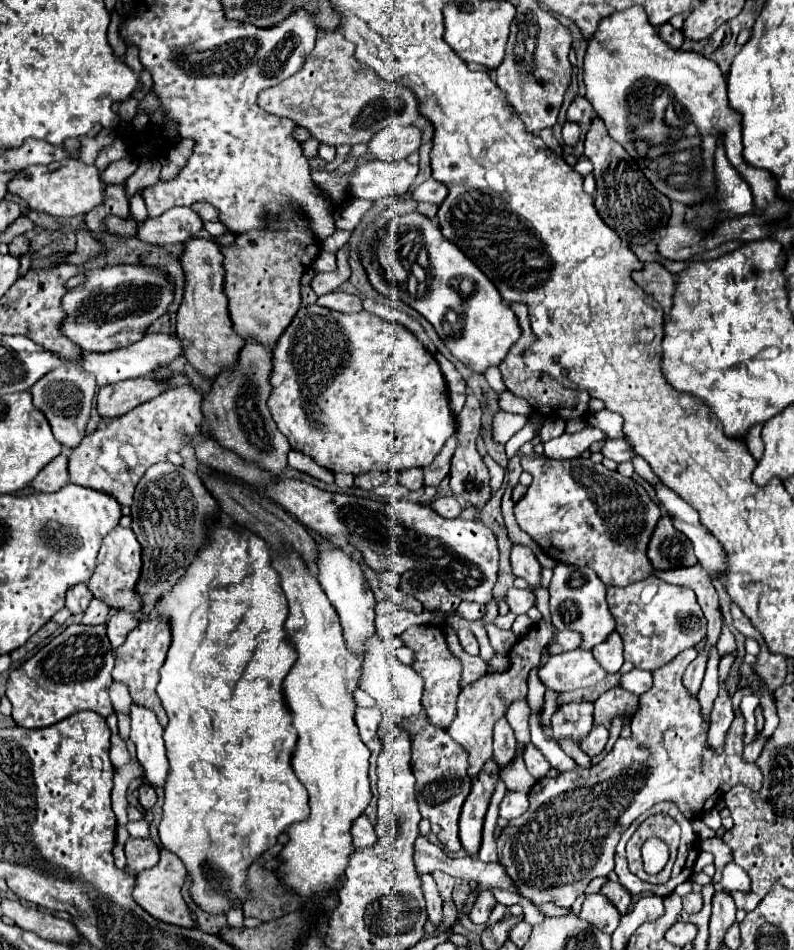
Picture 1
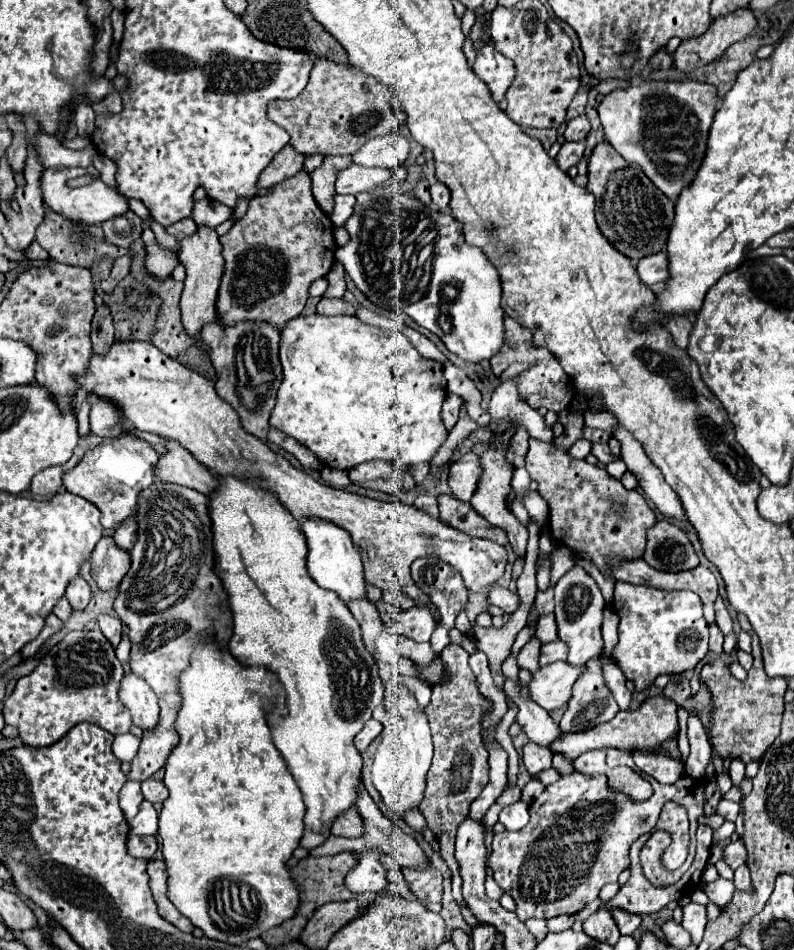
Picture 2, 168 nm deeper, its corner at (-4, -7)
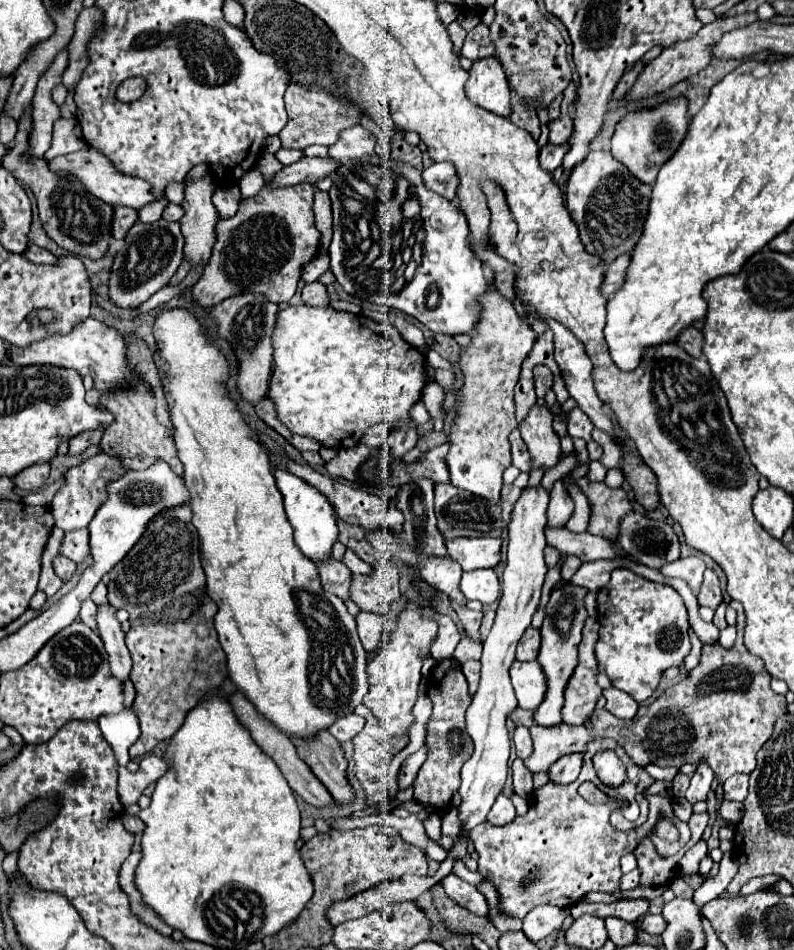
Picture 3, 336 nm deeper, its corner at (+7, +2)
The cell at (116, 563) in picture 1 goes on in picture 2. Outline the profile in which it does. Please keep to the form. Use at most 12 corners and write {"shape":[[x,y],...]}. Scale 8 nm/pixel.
{"shape":[[102,538],[92,554],[98,588],[118,588],[130,568],[128,552]]}

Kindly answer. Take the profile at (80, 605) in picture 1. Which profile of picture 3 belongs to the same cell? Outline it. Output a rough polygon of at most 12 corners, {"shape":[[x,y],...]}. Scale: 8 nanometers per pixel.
{"shape":[[57,555],[53,569],[65,583],[73,577],[71,559]]}

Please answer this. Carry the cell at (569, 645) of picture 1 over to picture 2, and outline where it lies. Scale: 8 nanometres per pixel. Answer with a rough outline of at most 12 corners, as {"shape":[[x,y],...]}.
{"shape":[[548,642],[540,650],[540,666],[566,660],[568,646]]}

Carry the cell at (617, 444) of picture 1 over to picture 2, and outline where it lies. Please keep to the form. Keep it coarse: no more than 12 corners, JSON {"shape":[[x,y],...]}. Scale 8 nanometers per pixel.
{"shape":[[592,444],[592,454],[600,462],[608,464],[614,460],[608,444]]}

